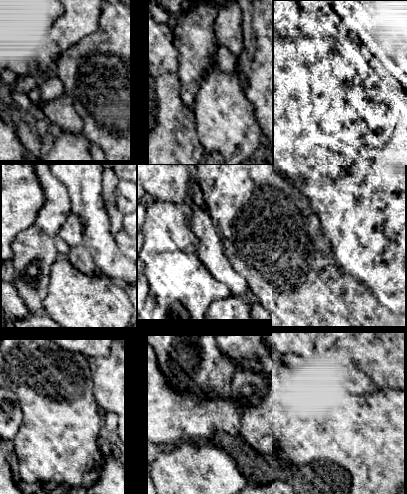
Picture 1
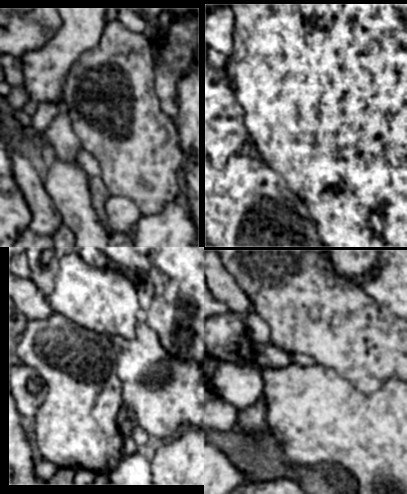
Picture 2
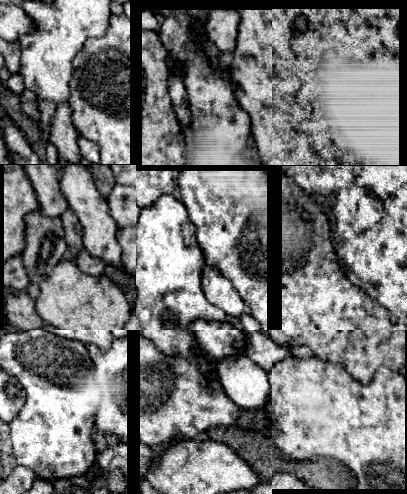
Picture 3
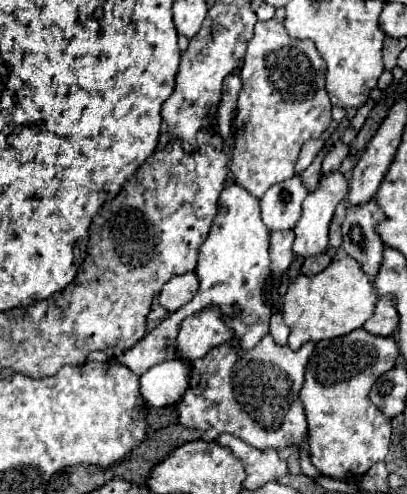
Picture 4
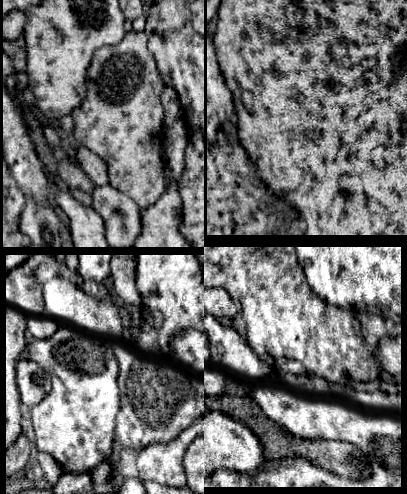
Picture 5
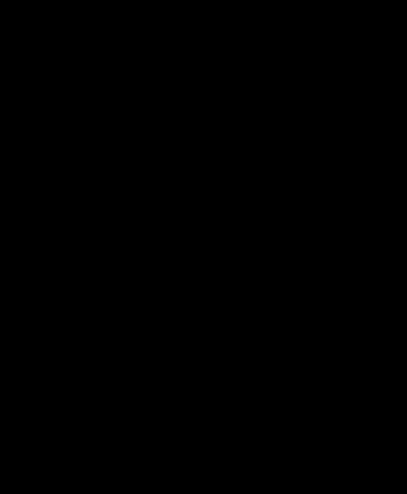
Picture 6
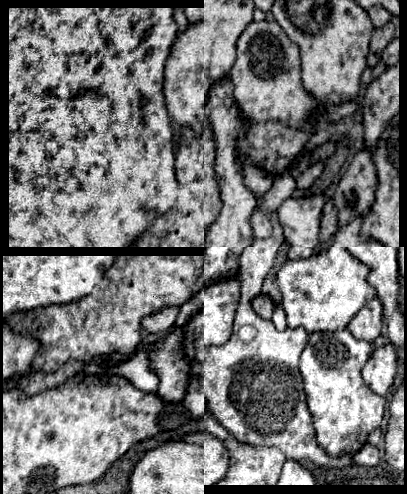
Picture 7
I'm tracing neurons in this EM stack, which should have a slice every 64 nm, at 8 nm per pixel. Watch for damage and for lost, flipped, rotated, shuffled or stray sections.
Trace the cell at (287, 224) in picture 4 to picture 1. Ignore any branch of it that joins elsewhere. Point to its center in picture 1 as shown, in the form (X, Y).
(129, 197)

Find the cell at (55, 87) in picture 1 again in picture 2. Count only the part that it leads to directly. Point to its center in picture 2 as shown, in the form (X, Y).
(46, 112)

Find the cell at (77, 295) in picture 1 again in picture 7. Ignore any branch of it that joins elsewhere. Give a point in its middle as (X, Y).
(321, 294)

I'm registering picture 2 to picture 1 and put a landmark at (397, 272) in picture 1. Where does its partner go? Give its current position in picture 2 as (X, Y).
(398, 275)

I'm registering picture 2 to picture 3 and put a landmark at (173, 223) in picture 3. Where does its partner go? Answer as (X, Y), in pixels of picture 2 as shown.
(174, 223)

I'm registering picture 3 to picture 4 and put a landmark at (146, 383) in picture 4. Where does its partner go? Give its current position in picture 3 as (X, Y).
(264, 382)

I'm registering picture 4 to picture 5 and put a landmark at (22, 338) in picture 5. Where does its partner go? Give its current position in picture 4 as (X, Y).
(398, 340)

